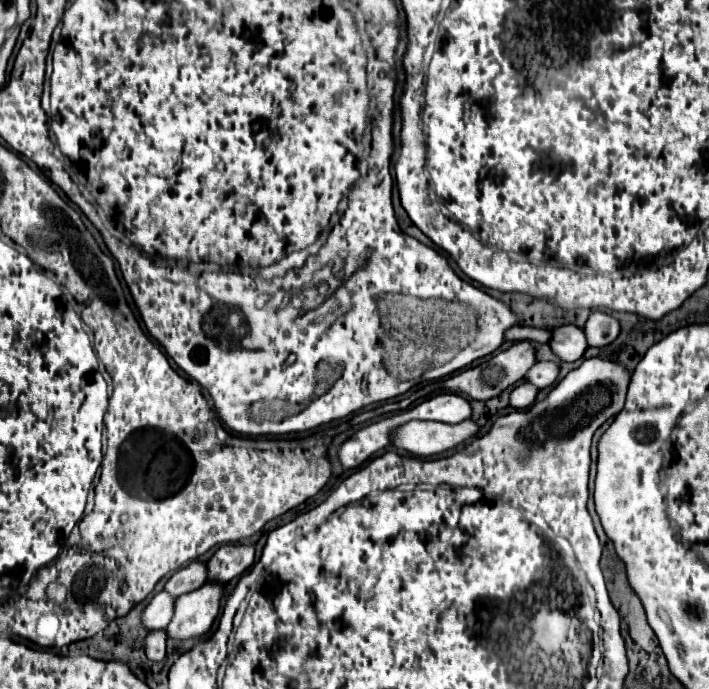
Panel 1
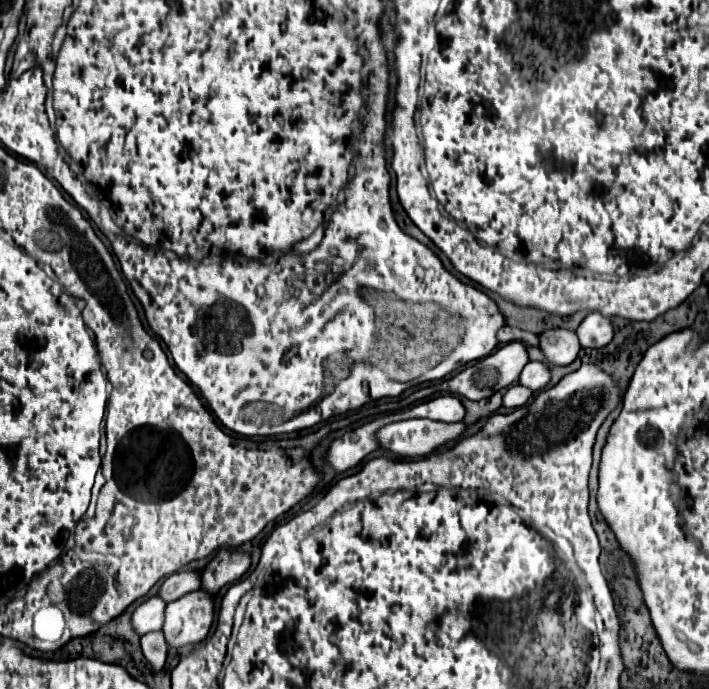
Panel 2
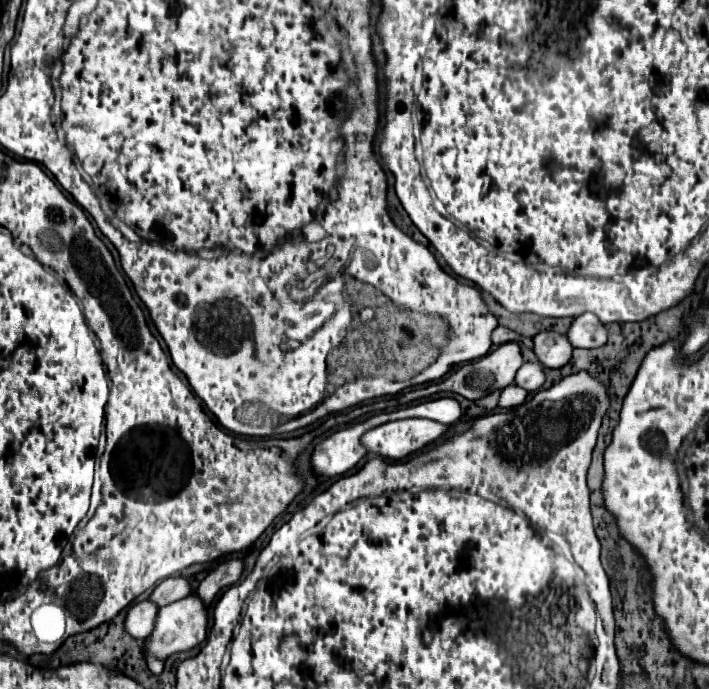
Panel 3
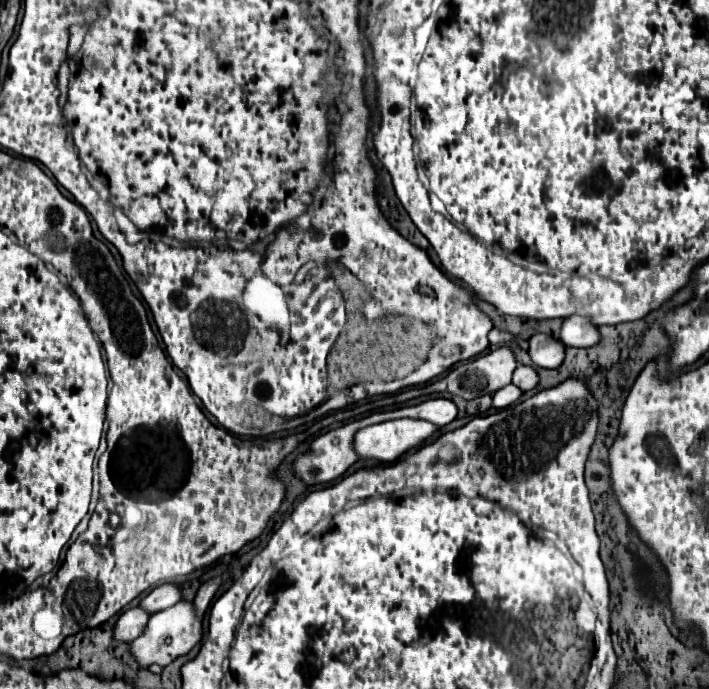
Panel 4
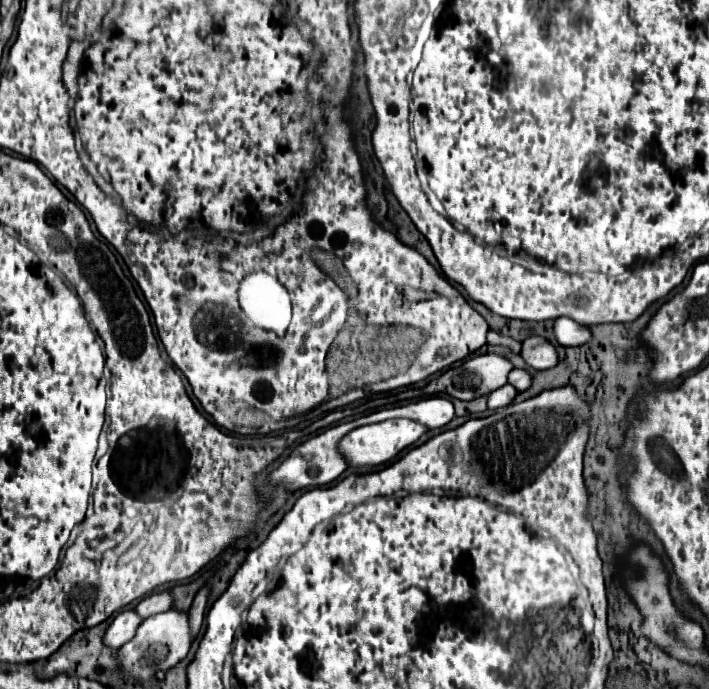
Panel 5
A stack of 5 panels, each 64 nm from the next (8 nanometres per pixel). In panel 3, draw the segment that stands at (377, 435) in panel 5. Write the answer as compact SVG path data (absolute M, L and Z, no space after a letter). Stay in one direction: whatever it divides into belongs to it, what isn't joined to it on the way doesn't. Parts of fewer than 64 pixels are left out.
M406 418L396 422L386 422L362 436L362 444L368 452L380 454L384 458L406 458L414 452L424 450L428 444L436 442L448 432L450 426L424 420L424 418Z

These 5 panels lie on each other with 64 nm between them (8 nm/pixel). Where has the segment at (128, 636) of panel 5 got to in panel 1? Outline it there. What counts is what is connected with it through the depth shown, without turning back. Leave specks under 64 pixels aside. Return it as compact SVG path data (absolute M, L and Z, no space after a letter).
M160 592L152 598L152 602L146 606L144 610L144 626L146 628L152 628L152 630L160 630L160 628L166 628L172 620L172 614L174 614L174 602L176 598L172 598L168 592Z

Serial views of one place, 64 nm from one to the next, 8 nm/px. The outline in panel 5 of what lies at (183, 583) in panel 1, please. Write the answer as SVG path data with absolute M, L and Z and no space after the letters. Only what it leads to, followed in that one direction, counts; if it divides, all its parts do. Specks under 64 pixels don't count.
M162 590L162 592L154 592L150 596L146 596L144 600L138 602L136 606L136 612L142 616L142 618L148 618L148 616L154 616L154 614L160 614L160 612L166 612L172 608L172 602L174 602L174 596L170 590Z

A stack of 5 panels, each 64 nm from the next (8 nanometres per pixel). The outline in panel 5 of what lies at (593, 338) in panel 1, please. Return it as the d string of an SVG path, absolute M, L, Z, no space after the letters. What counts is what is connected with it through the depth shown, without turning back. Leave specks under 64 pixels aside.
M558 318L554 322L554 334L560 346L582 346L592 340L590 328L578 324L572 318Z

